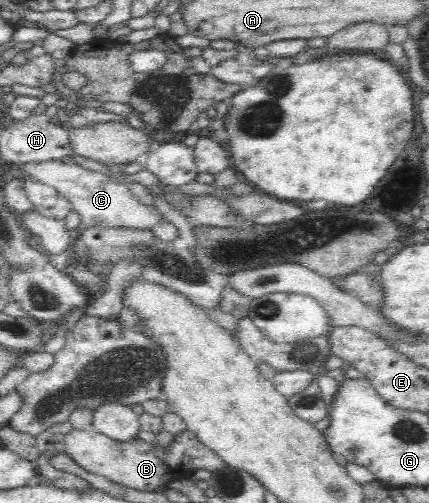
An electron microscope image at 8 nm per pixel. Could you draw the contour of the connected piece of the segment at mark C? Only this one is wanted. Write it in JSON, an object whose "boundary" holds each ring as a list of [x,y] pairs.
{"boundary":[[[62,160],[37,161],[35,163],[20,164],[17,167],[21,179],[27,178],[51,186],[61,193],[81,216],[81,228],[91,225],[108,225],[109,227],[145,227],[155,226],[162,218],[155,206],[147,208],[137,203],[129,191],[129,185],[121,184],[103,173],[88,170],[73,161],[64,163]]]}

